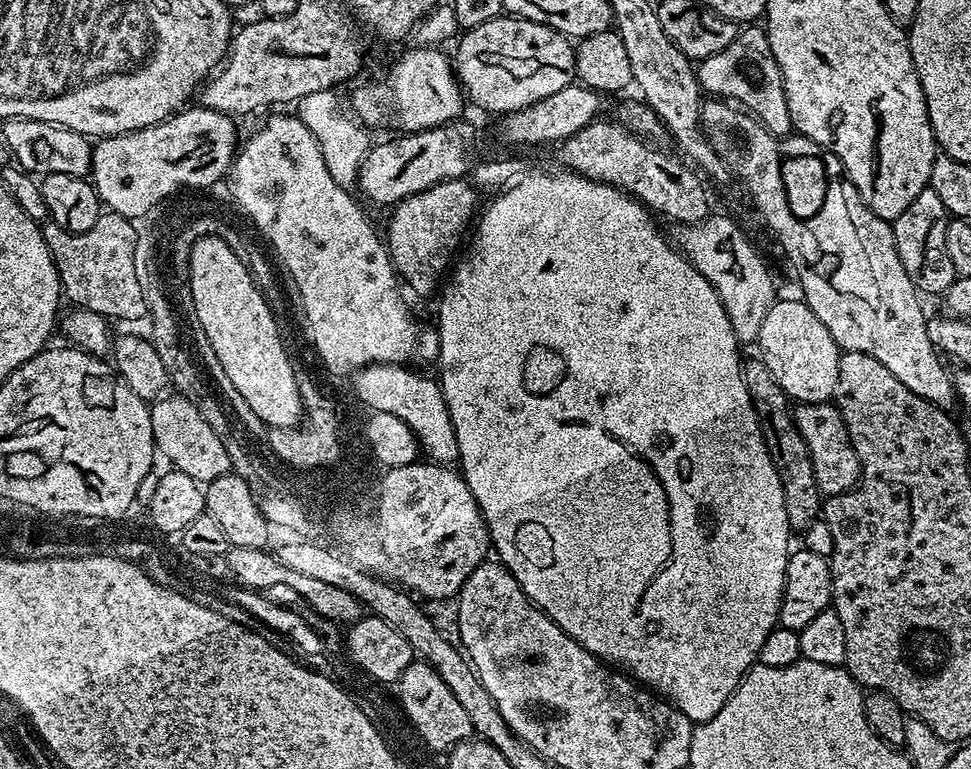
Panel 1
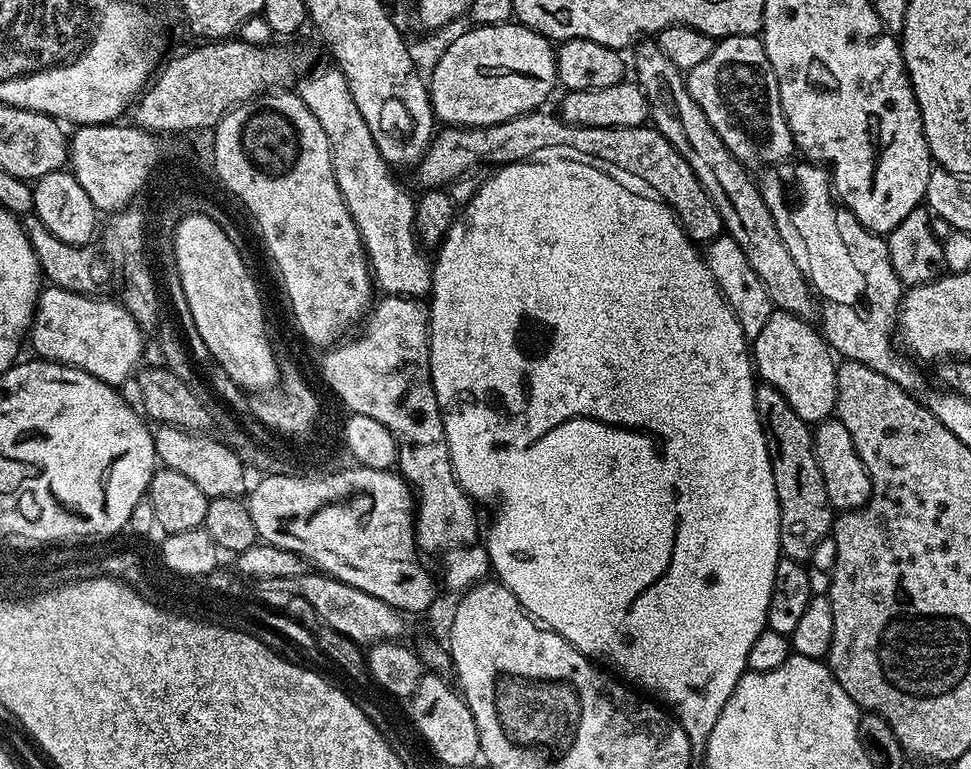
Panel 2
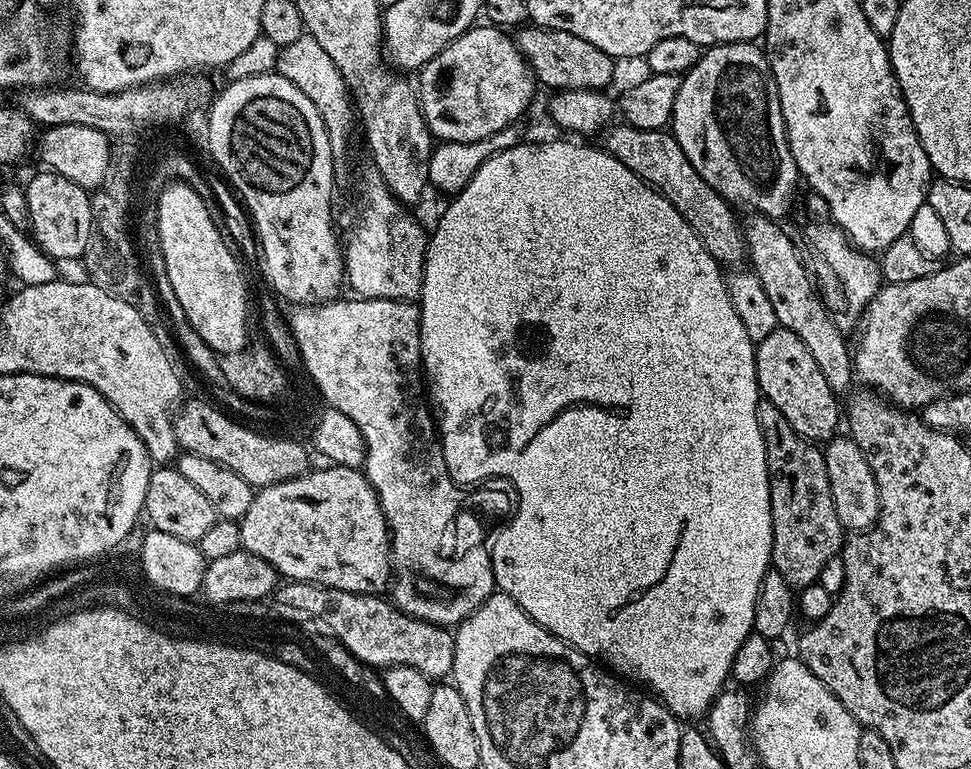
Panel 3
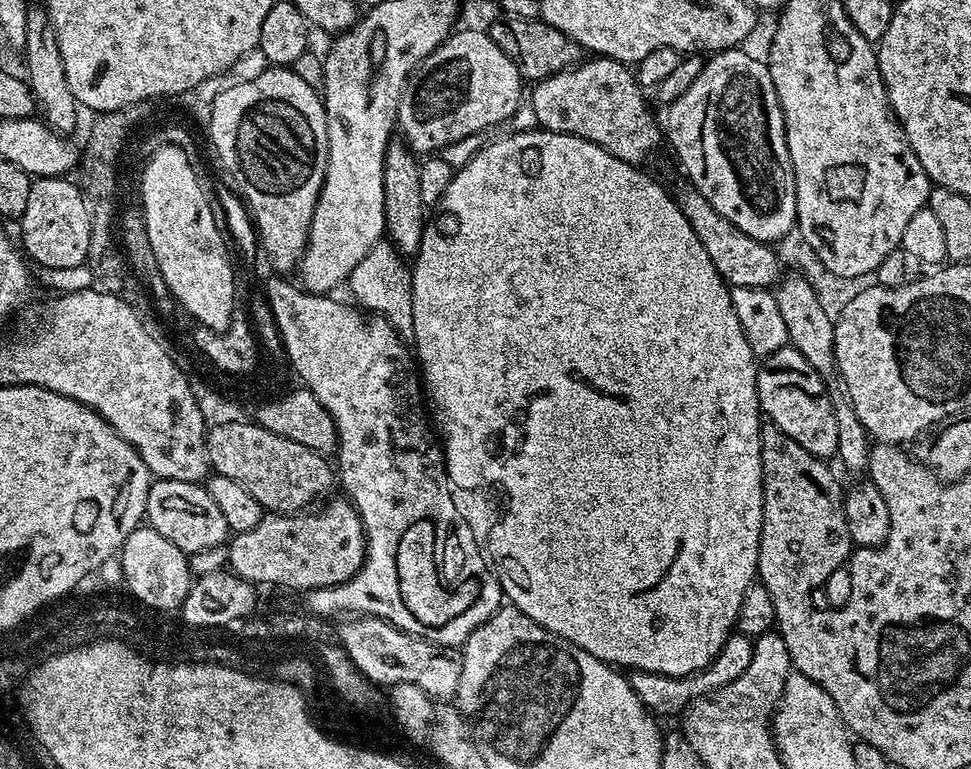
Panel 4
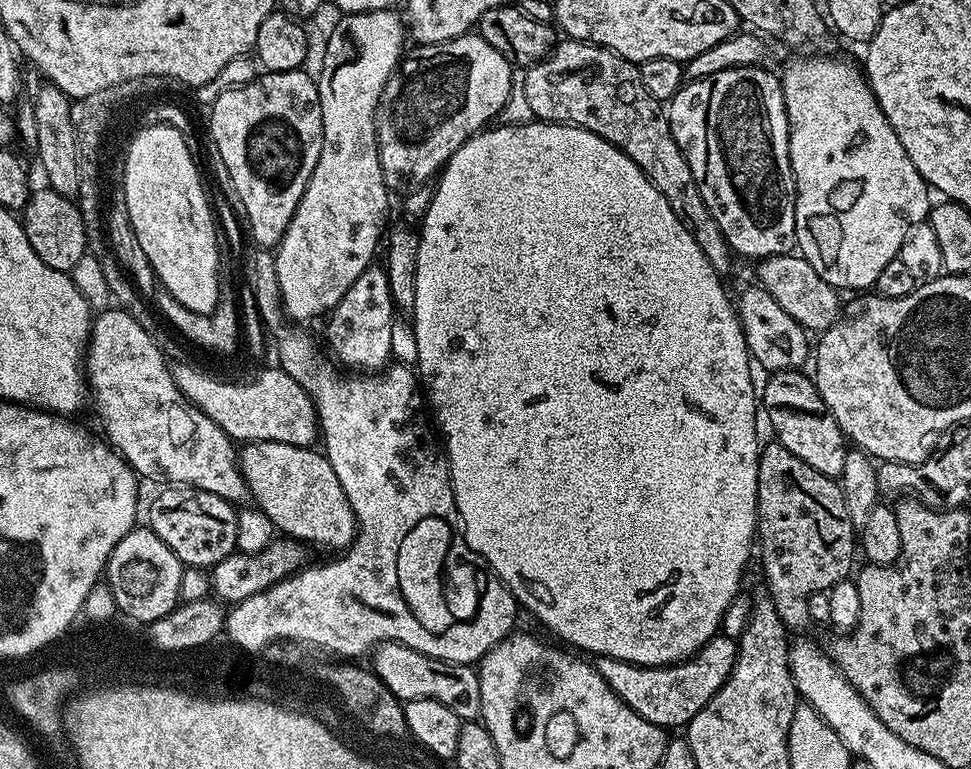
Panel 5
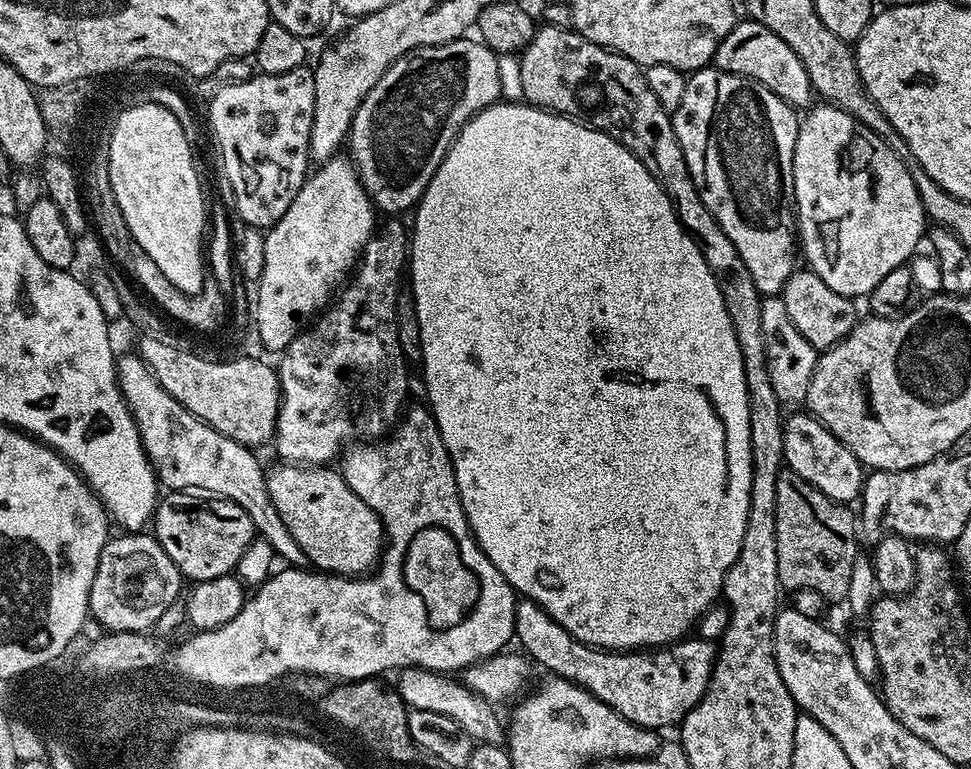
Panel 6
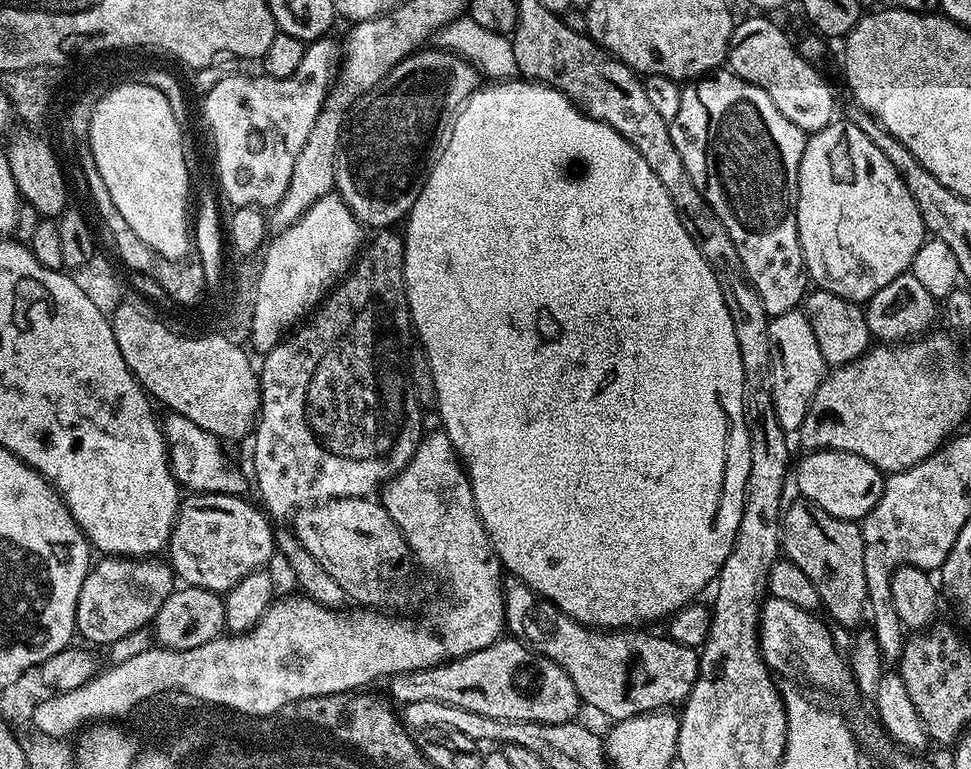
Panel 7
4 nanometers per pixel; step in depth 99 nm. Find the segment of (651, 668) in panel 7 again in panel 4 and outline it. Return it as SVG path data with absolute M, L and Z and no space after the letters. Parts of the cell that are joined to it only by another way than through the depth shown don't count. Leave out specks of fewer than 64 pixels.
M733 631L728 636L722 650L716 655L714 662L701 672L696 672L693 676L663 676L653 672L633 671L630 679L634 694L647 706L657 717L672 716L675 712L687 709L696 703L702 696L708 696L712 692L718 691L722 686L730 686L730 682L738 682L750 667L750 660L754 658L754 640L751 636L744 636L740 631Z

